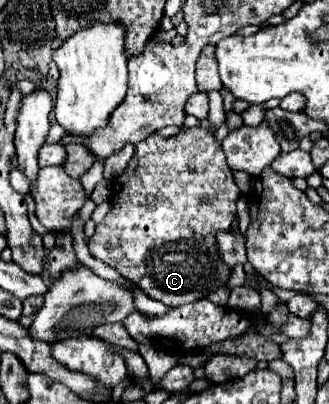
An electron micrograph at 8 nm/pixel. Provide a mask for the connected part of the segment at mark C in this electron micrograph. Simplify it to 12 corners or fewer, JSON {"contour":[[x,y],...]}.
{"contour":[[203,127],[149,135],[89,251],[169,307],[227,287],[241,195]]}

